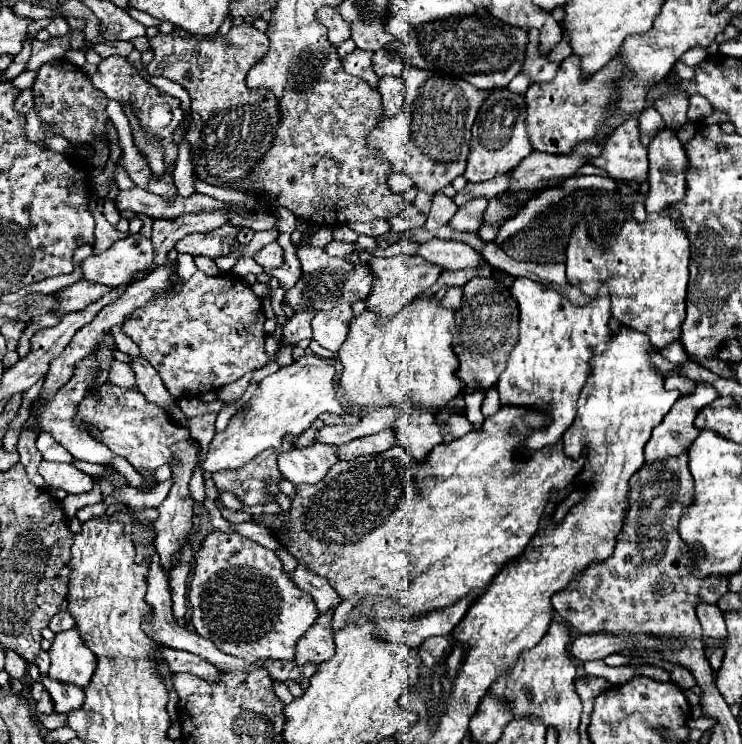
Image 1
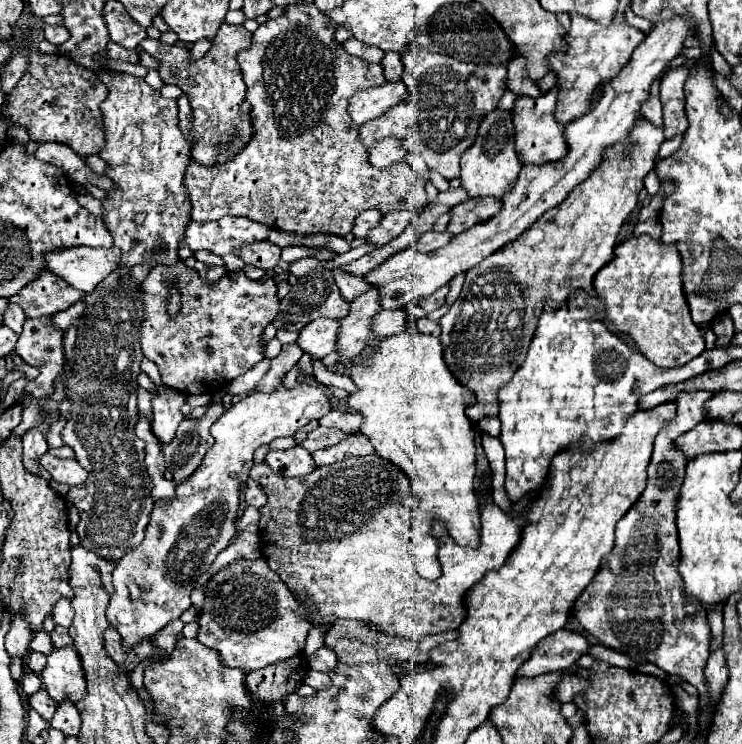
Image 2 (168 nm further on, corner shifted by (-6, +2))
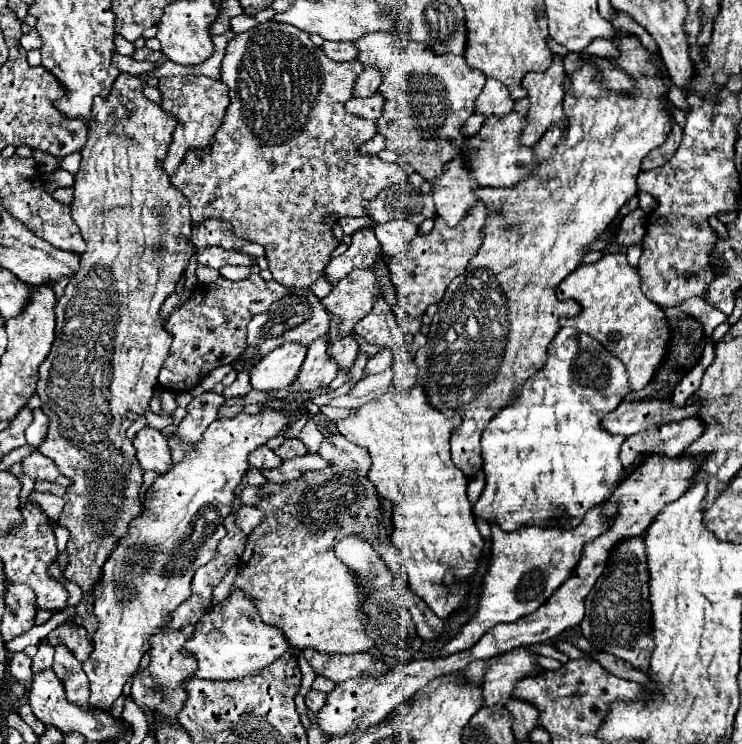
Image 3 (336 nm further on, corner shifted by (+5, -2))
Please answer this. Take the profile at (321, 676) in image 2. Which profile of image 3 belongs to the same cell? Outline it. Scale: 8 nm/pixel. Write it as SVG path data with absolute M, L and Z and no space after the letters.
M310 690L310 692L306 694L304 702L306 702L306 706L308 706L312 712L318 712L318 710L324 706L324 702L326 702L326 694L324 694L324 692L316 692L316 690Z

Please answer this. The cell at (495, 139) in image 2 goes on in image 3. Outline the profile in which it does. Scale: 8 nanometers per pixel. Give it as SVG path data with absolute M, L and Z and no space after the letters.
M458 156L444 166L444 174L432 182L432 198L436 204L436 214L444 218L448 226L456 226L466 212L478 202L474 190L478 188L472 182L468 168L464 166L464 157Z

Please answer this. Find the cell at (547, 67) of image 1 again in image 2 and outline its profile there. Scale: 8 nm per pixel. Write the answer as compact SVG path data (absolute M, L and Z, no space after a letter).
M517 56L515 60L511 60L509 72L507 72L507 90L515 92L517 96L539 96L541 88L539 82L531 82L531 78L527 78L527 68L525 68L525 58Z

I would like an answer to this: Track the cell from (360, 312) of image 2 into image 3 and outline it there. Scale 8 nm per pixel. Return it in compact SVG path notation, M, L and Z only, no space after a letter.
M324 336L310 344L300 374L290 386L292 392L306 392L306 394L316 392L328 386L336 378L338 374L336 362L326 354L326 350L328 350L328 342L324 340Z

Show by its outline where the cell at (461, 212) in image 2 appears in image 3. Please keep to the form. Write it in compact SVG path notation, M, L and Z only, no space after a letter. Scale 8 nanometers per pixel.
M478 202L458 226L448 228L440 218L436 218L436 226L430 234L416 234L416 238L410 242L410 248L404 254L390 256L390 278L398 294L398 304L408 316L422 316L430 304L440 302L452 278L462 274L470 258L478 252L484 222L486 206Z

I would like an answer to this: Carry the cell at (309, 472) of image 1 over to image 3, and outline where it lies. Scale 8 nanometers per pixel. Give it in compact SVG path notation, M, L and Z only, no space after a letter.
M266 446L256 448L256 450L248 456L248 462L250 462L250 466L254 466L254 468L258 468L258 470L276 468L276 466L282 464L282 460L280 460L270 448L266 448Z

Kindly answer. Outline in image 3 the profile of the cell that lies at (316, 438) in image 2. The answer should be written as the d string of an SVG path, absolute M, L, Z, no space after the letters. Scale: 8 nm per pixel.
M290 438L280 448L276 448L274 452L276 452L276 456L280 460L290 460L290 458L296 458L296 456L304 456L306 454L306 446L298 438Z

